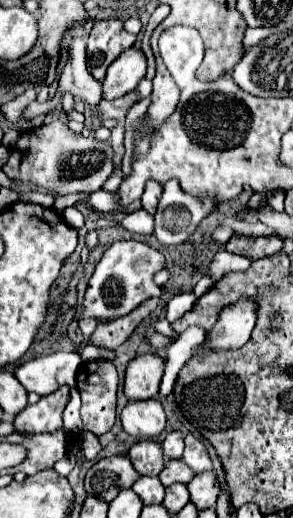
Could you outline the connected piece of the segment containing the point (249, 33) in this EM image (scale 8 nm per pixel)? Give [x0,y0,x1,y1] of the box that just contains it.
[242,27,272,51]

